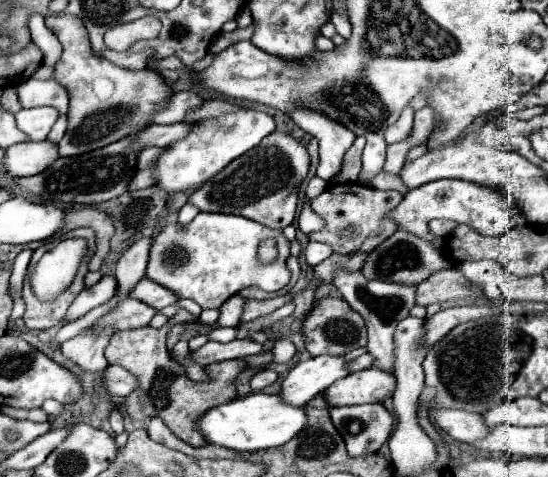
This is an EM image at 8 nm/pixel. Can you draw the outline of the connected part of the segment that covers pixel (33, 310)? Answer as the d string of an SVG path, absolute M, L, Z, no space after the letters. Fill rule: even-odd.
M80 270L74 278L74 282L52 302L42 302L36 298L36 294L32 294L32 288L28 284L28 278L24 280L24 302L26 302L26 312L24 312L24 322L30 330L46 330L52 326L58 326L62 322L62 314L66 314L68 306L72 304L72 300L76 298L78 290L84 288L84 274L86 270Z

